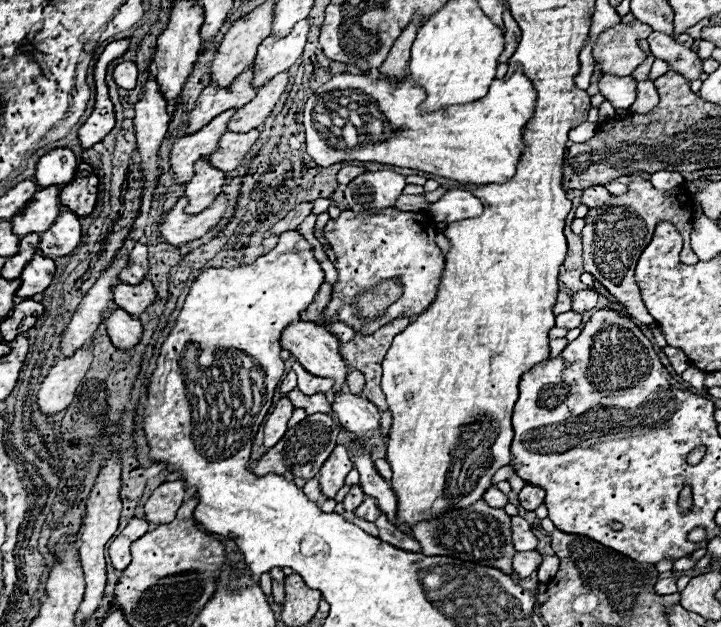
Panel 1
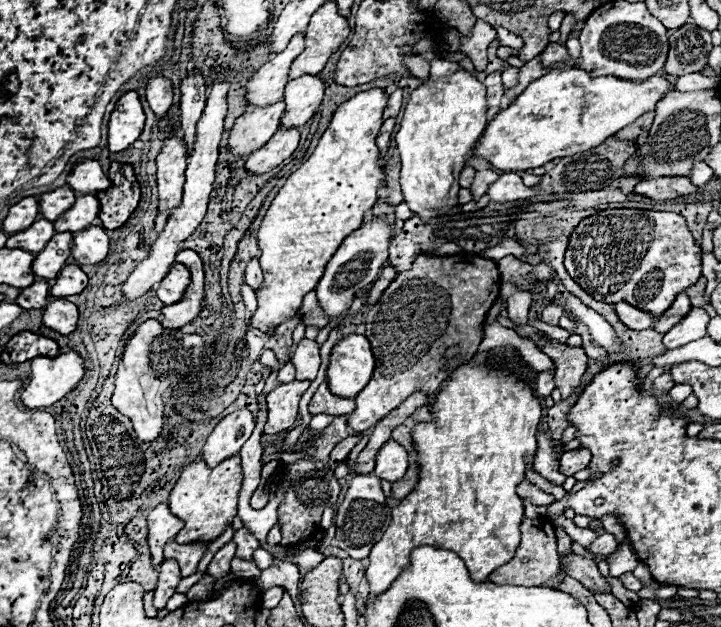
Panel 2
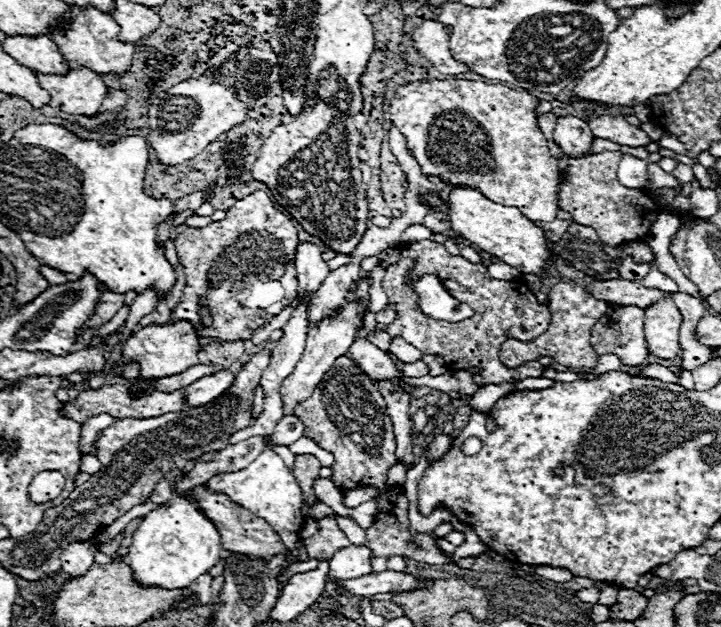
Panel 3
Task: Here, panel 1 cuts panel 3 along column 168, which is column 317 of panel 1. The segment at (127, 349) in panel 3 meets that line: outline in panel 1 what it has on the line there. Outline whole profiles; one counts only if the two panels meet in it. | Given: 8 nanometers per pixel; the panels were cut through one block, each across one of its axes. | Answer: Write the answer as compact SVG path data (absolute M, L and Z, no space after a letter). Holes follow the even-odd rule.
M294 322L294 324L288 324L288 328L284 328L282 332L282 338L280 338L280 344L284 350L288 350L308 372L316 374L316 376L324 376L324 378L332 378L336 380L336 390L334 394L338 394L344 386L344 380L346 380L346 364L342 362L342 356L338 352L340 348L340 342L320 324L316 322Z

